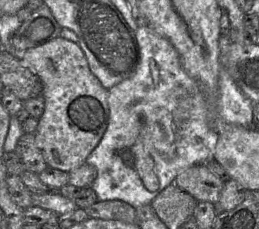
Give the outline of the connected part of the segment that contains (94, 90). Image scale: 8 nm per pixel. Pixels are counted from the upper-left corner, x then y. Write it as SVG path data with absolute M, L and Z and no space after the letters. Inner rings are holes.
M62 37L29 48L19 56L40 78L44 112L38 118L35 142L48 166L70 171L86 163L88 155L103 137L109 121L108 90L91 72L78 42Z

